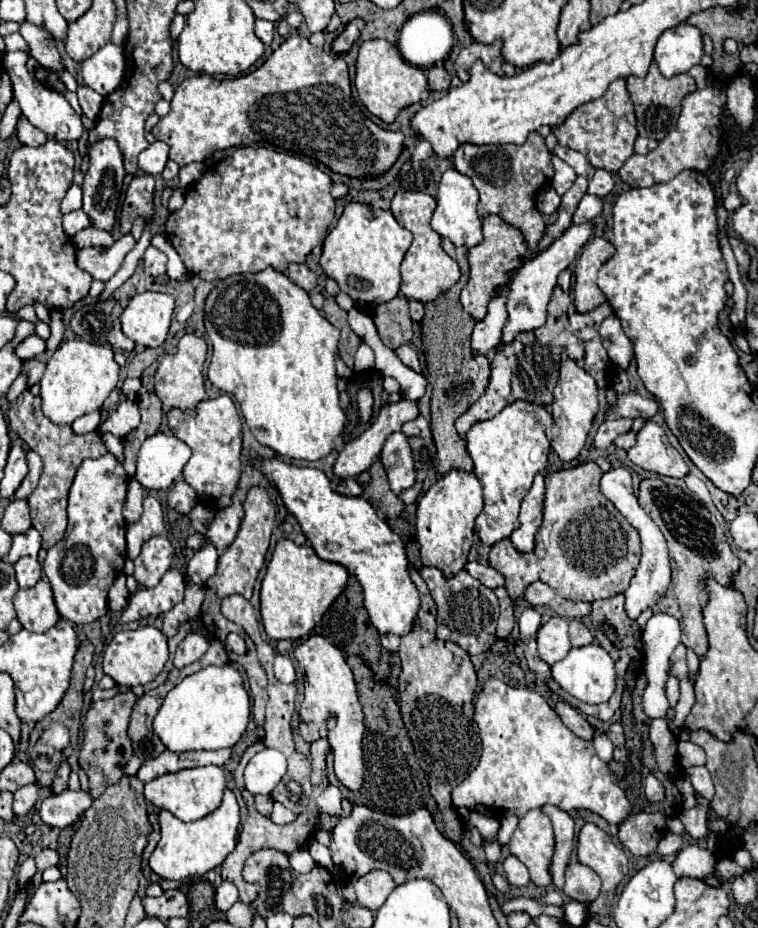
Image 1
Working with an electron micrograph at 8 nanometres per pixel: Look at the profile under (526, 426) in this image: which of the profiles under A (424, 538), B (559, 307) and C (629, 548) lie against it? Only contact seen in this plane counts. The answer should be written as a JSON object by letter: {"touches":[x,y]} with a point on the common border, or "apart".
{"A":{"touches":[482,500]},"B":{"touches":[503,408]},"C":{"touches":[499,540]}}

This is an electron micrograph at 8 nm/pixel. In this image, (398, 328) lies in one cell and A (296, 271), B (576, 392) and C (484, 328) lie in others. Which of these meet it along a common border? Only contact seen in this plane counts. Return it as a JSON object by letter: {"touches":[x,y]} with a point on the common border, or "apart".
{"A":"apart","B":"apart","C":"apart"}

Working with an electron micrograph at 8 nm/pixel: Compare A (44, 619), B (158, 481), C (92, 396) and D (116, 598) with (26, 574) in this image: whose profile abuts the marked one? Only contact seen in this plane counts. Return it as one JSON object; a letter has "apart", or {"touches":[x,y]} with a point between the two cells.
{"A":{"touches":[32,585]},"B":"apart","C":"apart","D":"apart"}

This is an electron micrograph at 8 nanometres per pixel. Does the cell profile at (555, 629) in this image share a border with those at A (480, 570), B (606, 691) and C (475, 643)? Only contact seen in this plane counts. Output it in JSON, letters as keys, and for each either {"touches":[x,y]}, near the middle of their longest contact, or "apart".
{"A":"apart","B":{"touches":[562,657]},"C":"apart"}

